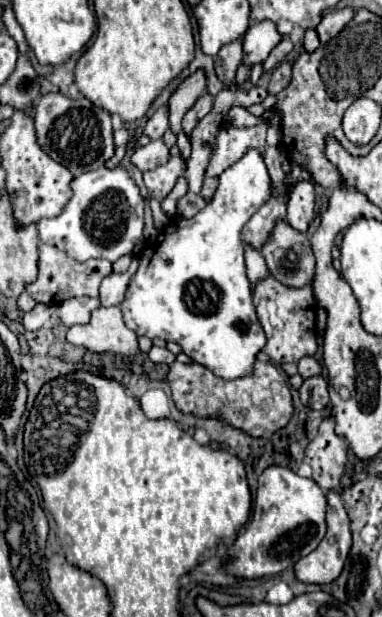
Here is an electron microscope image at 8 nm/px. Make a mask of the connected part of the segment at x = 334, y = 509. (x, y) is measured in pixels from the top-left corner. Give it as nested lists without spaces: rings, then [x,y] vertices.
[[[328,491],[326,493],[326,499],[328,499],[328,507],[326,507],[326,523],[328,523],[328,531],[326,531],[326,537],[320,541],[320,545],[306,557],[302,557],[296,565],[294,565],[294,571],[296,571],[296,577],[304,583],[332,583],[342,567],[344,567],[344,561],[350,553],[350,547],[352,547],[352,533],[350,533],[350,519],[348,519],[348,513],[342,505],[342,499],[336,491]]]

